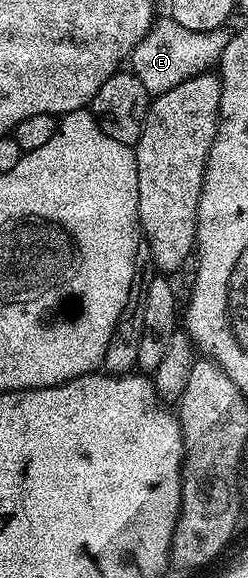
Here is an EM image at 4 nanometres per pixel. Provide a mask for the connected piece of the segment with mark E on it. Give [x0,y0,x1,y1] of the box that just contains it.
[130,18,230,97]

